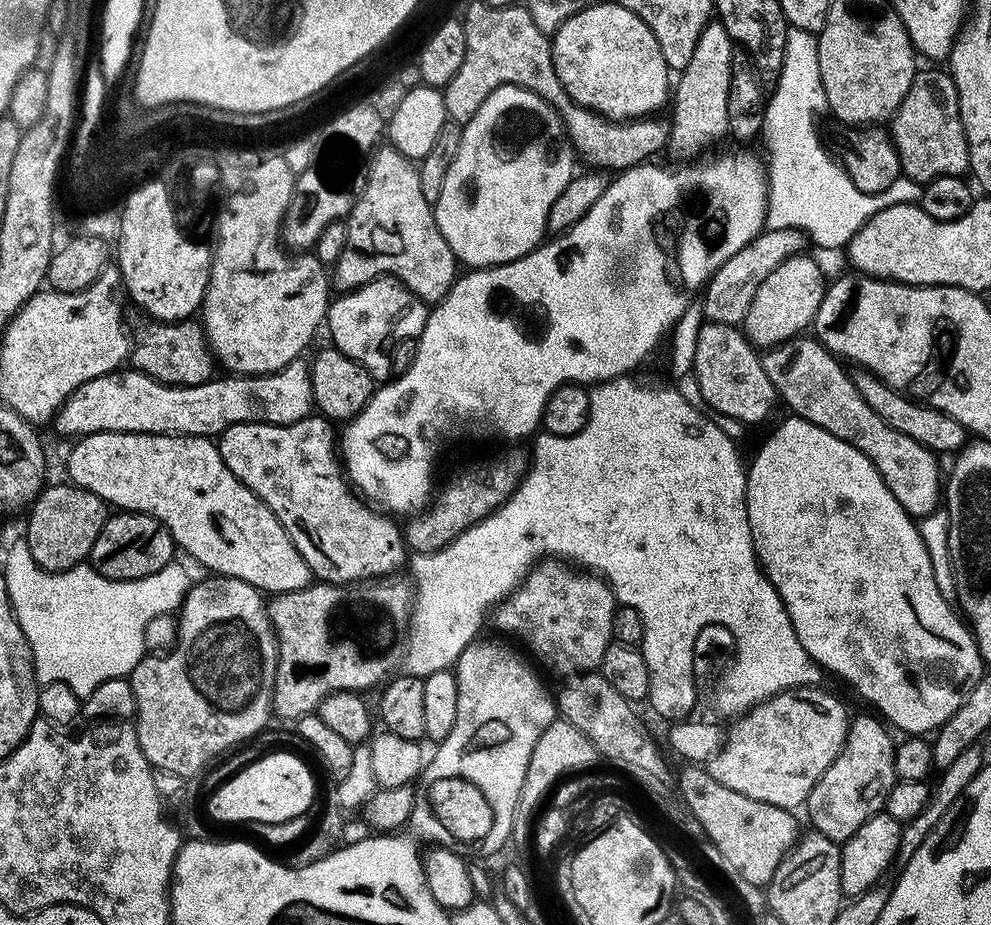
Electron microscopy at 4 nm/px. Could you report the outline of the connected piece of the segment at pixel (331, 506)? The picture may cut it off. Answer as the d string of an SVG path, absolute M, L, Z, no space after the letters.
M319 414L307 416L305 420L299 420L293 424L235 424L230 426L226 431L220 433L218 437L218 447L222 454L222 462L226 462L226 466L244 483L267 508L275 514L278 522L282 522L282 526L286 530L286 534L290 538L290 542L294 542L294 546L298 550L298 554L302 554L302 558L306 562L306 566L310 566L313 577L317 581L326 584L354 584L362 580L375 580L377 578L388 578L396 572L400 567L402 569L406 564L406 545L402 535L401 527L397 526L390 520L387 515L379 516L353 489L350 487L345 473L342 471L341 461L338 459L338 436L332 433L333 425L329 423L325 417Z

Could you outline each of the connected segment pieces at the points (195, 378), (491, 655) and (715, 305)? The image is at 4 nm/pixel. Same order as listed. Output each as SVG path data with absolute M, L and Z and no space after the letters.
M189 318L187 320L177 320L175 322L148 322L148 325L145 326L144 329L141 330L140 333L135 333L134 343L130 348L130 364L135 371L144 372L150 378L154 378L158 382L162 382L163 384L181 384L182 386L198 386L199 384L205 384L206 381L213 379L214 372L212 372L212 368L214 369L214 357L212 354L212 348L208 345L208 339L206 338L206 334L204 333L203 323L199 319Z
M477 638L472 641L470 646L466 646L466 650L462 650L462 654L454 666L458 682L458 718L454 718L454 730L450 730L450 734L435 745L436 753L433 756L431 753L426 767L423 769L422 779L419 781L422 798L417 799L416 809L413 810L411 819L411 823L420 827L420 832L426 839L433 840L430 841L433 845L448 848L459 854L473 852L476 855L473 857L476 858L484 858L480 856L488 856L491 852L498 851L504 843L509 843L518 794L522 790L522 778L526 778L526 766L530 766L530 754L534 754L534 746L538 743L538 738L542 738L542 730L546 730L546 726L550 726L550 722L557 719L558 716L556 701L551 695L548 697L543 682L536 677L535 670L531 668L533 665L527 659L524 661L514 649L507 648L506 645L499 644L496 640L484 639Z
M797 228L786 230L765 230L757 234L734 258L726 258L722 266L710 277L706 287L703 289L704 317L705 321L714 324L743 325L746 314L750 310L750 302L754 302L754 294L762 282L773 270L791 256L799 256L805 251L806 237Z

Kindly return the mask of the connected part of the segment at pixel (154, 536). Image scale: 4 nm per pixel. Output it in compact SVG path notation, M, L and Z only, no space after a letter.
M117 511L105 519L102 530L92 547L90 563L94 571L111 580L137 580L150 574L158 574L173 563L178 549L170 530L150 514Z

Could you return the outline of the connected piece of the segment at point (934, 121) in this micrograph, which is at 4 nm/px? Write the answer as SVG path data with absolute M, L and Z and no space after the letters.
M917 71L906 98L902 98L898 110L892 115L890 135L900 159L901 173L907 179L927 182L939 176L964 176L969 171L960 99L956 84L947 71Z

